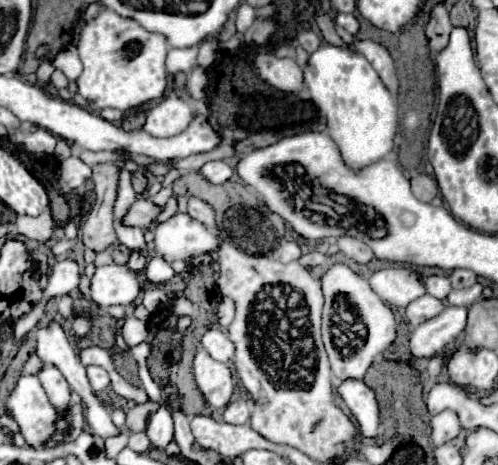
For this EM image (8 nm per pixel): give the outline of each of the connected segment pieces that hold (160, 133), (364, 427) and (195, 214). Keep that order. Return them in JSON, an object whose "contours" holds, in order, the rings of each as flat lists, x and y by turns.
{"contours":[[[174,92,164,96,156,106,148,112,146,124,142,126,148,134,156,138,168,138,184,132,192,120,192,108]],[[344,380,338,392,344,398,346,406,350,408,350,412,354,414,360,434,364,438,376,438,380,426,380,414,374,392,362,380]],[[190,198,190,200,188,200,188,214,190,214,194,220,200,220,200,222,204,222,204,224,210,226,210,228,216,226,212,206,208,206,208,204,206,204,204,200,200,200,200,198]]]}

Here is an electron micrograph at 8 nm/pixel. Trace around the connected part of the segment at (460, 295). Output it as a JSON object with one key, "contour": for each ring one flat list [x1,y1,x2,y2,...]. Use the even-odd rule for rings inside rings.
{"contour":[[474,284,472,288,464,288,464,290,452,290,448,294,448,302,452,306,472,306,476,300,482,298,482,284]]}

